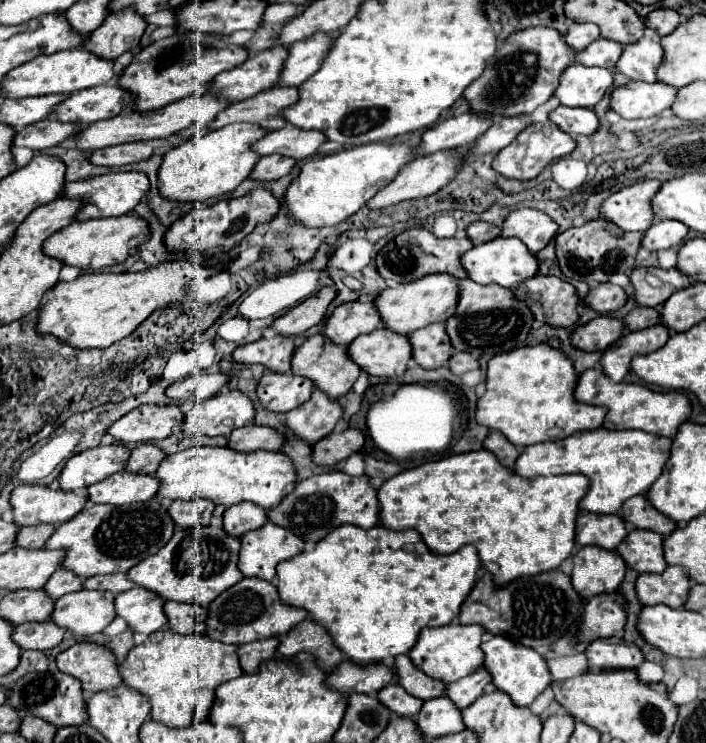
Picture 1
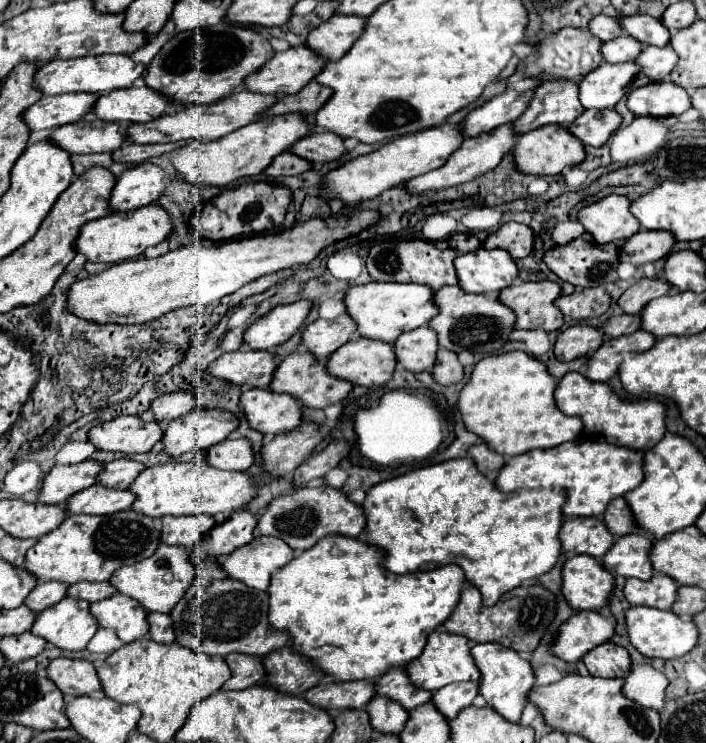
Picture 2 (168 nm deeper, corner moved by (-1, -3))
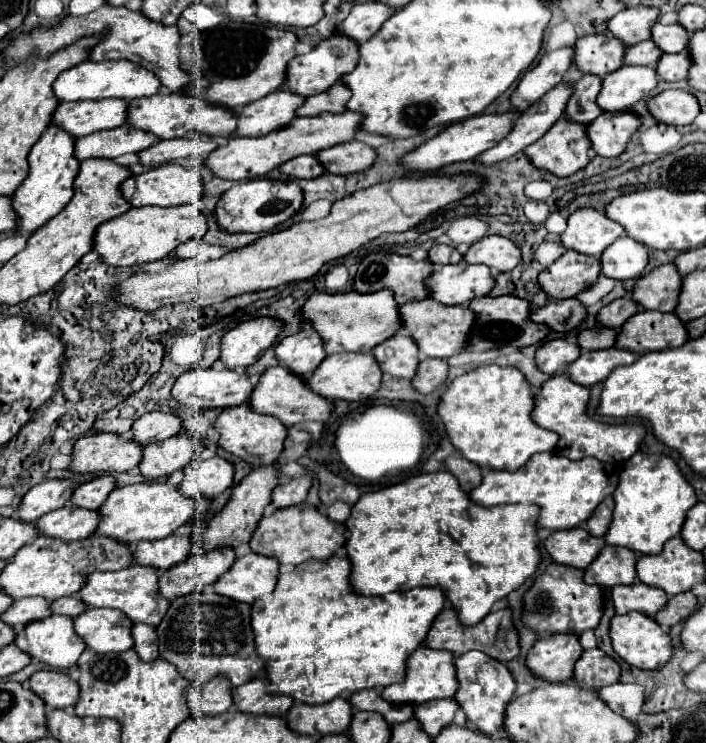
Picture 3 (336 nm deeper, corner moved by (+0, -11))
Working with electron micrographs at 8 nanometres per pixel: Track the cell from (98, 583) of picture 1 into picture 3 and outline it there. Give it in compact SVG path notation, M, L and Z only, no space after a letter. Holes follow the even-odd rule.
M74 595L52 601L52 613L54 613L54 615L68 615L68 617L74 619L76 615L80 615L80 613L84 613L84 611L86 611L84 603L80 603L80 599L76 599Z

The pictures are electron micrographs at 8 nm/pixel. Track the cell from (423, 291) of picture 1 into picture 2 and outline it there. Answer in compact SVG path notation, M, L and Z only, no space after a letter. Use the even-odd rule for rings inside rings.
M371 281L367 285L355 285L345 293L347 313L355 319L359 327L359 335L367 339L393 343L401 333L413 331L417 327L425 327L433 317L439 315L439 307L433 299L435 291L431 287L415 285L415 283L379 283Z

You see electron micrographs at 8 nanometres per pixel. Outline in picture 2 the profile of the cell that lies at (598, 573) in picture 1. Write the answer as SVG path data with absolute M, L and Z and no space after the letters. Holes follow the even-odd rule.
M591 555L569 557L563 565L563 595L577 611L599 611L609 605L615 577Z

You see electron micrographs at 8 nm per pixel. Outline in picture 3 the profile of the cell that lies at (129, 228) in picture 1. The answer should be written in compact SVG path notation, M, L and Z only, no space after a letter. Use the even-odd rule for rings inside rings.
M178 205L178 207L140 207L130 209L120 217L114 217L102 223L94 237L94 251L102 257L104 263L112 267L142 265L168 257L180 243L186 243L192 237L202 237L208 231L204 213L196 205Z

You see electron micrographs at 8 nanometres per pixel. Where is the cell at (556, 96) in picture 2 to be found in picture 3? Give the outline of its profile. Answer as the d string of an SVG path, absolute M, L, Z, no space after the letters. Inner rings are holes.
M588 73L580 81L576 81L574 95L568 101L564 117L578 121L578 123L586 123L586 125L592 123L602 113L602 109L596 103L600 89L602 89L602 79L598 75Z

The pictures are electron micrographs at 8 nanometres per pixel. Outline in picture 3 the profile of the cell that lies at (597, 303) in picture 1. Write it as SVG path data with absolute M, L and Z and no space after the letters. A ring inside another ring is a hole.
M564 299L564 301L550 301L548 305L536 309L530 313L530 319L536 323L548 325L552 331L568 333L574 331L582 319L586 317L586 309L576 299Z

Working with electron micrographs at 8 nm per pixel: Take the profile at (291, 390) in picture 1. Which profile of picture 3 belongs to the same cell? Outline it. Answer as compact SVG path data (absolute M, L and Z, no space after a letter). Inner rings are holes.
M248 405L240 407L228 407L224 409L218 419L214 421L214 429L220 433L218 447L228 451L230 455L250 463L250 467L264 467L276 463L278 455L284 449L286 439L286 427L276 423L276 419L268 419L266 415L254 415L254 411L248 411Z

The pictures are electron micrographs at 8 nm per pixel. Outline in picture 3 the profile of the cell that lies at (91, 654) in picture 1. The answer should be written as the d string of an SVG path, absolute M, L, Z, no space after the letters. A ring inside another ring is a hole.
M38 671L30 679L30 689L46 703L50 709L68 709L74 707L80 689L76 687L76 681L72 681L66 673L60 671Z

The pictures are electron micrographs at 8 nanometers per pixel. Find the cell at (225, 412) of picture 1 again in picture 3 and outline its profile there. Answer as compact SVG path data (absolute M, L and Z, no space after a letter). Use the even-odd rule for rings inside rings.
M180 433L172 439L166 439L164 443L150 443L144 447L138 469L146 481L166 479L174 471L184 469L194 459L194 453L198 449L200 445L188 433Z

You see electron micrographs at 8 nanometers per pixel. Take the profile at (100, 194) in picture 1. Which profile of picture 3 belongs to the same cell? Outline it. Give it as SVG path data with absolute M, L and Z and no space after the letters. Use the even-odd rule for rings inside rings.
M160 165L156 169L150 169L142 175L130 177L122 185L124 197L128 197L128 203L132 207L146 207L146 205L160 205L160 207L172 207L172 205L184 205L184 203L198 203L202 199L204 179L196 169L186 169L182 165Z

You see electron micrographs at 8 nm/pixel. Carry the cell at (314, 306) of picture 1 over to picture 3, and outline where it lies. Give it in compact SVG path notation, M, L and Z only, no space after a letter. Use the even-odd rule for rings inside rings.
M258 317L240 321L220 339L218 361L232 371L252 365L268 347L272 347L282 331L284 323L272 317Z

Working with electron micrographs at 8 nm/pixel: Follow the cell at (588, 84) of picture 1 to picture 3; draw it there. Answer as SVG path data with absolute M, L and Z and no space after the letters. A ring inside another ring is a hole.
M624 65L612 75L604 77L598 103L604 111L626 111L656 89L656 85L658 73L654 67Z

